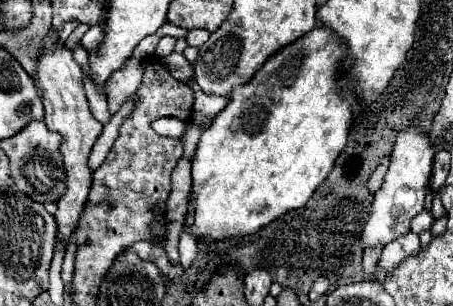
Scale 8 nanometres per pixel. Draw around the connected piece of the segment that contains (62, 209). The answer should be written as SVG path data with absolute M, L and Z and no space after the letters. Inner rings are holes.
M55 31L49 33L49 37L43 41L43 55L39 57L37 65L37 87L43 91L43 105L45 105L45 125L49 131L55 131L63 137L63 143L59 147L63 157L63 169L65 169L65 191L57 199L57 239L63 241L63 245L69 243L71 233L79 221L79 215L83 211L83 205L87 201L89 189L91 189L91 169L87 165L89 153L93 149L93 143L101 135L103 125L91 115L87 105L87 95L83 89L83 71L81 65L73 59L73 55L59 47L59 41L55 39Z

